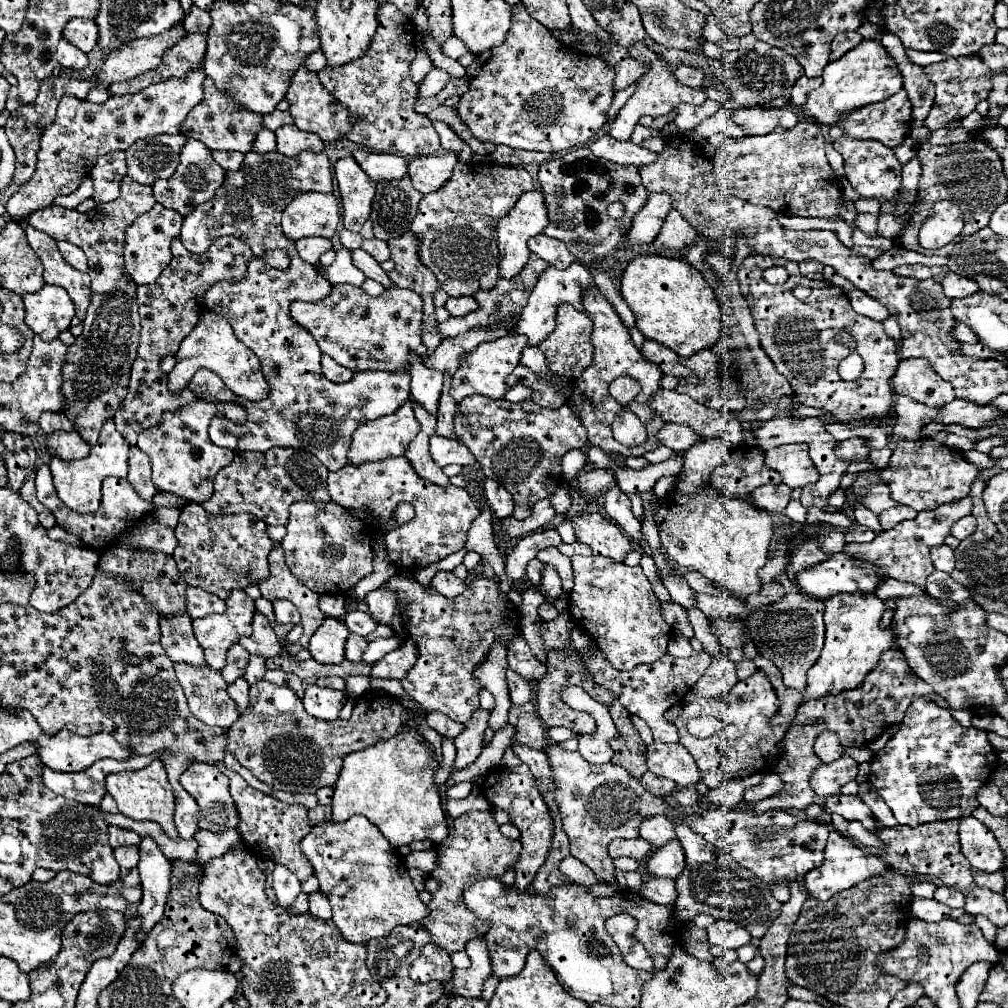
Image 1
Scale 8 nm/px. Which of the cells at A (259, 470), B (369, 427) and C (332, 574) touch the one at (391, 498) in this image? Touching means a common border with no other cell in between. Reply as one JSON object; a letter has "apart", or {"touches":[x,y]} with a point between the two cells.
{"A":{"touches":[326,487]},"B":{"touches":[374,460]},"C":{"touches":[339,504]}}

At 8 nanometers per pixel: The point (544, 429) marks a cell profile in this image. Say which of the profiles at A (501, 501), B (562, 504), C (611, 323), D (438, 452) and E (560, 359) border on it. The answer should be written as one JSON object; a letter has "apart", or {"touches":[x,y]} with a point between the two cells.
{"A":{"touches":[506,489]},"B":{"touches":[555,490]},"C":{"touches":[586,430]},"D":{"touches":[467,448]},"E":"apart"}

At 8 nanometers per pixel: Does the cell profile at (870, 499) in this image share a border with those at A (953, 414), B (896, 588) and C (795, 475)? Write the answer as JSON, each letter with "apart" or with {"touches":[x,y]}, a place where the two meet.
{"A":"apart","B":"apart","C":"apart"}

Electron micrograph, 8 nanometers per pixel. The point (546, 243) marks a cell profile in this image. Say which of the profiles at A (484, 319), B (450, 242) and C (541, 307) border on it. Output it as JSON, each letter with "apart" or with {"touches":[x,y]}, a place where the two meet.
{"A":{"touches":[539,257]},"B":"apart","C":{"touches":[561,269]}}

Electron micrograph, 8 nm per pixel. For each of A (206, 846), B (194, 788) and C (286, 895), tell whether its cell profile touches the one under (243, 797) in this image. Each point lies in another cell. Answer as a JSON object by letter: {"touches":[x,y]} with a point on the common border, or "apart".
{"A":{"touches":[240,837]},"B":{"touches":[230,793]},"C":{"touches":[290,871]}}

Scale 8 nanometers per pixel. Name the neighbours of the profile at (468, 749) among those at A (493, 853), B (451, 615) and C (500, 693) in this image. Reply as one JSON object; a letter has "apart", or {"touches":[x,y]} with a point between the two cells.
{"A":"apart","B":{"touches":[471,715]},"C":{"touches":[488,718]}}

